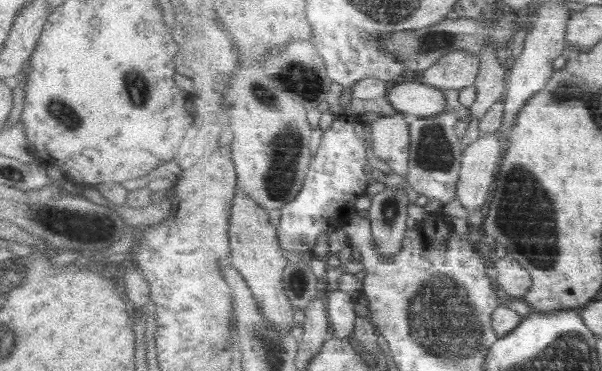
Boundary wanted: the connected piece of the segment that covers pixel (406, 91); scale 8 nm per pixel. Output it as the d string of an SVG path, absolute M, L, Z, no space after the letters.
M412 78L392 84L387 98L399 113L412 118L436 116L450 109L443 88L431 87Z

